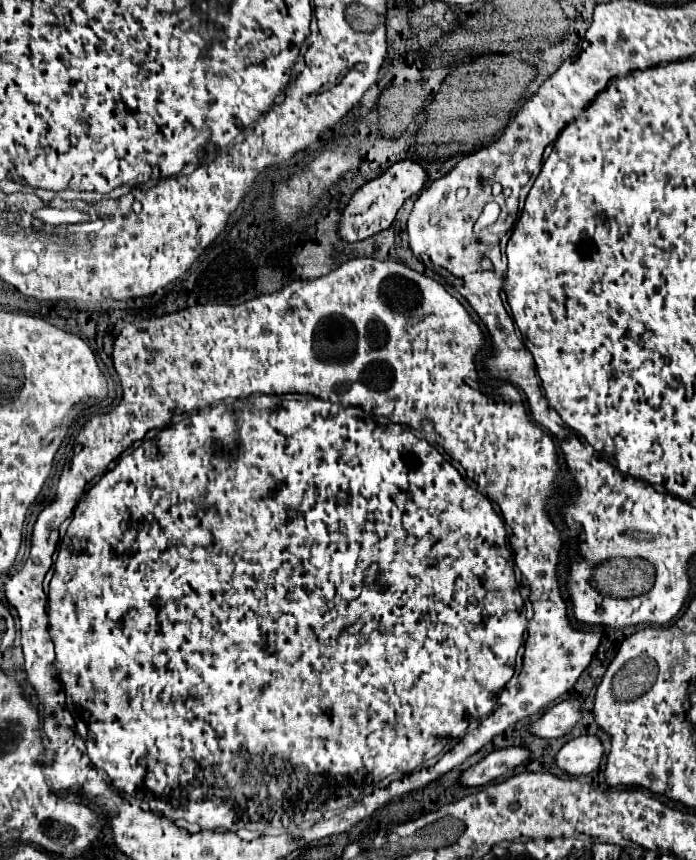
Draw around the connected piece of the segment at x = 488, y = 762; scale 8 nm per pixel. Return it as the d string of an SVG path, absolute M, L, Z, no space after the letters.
M505 747L505 749L497 749L493 753L489 753L483 761L479 761L477 765L469 767L463 775L461 775L461 783L469 785L469 787L481 787L487 785L503 775L507 775L509 771L513 771L513 767L519 767L523 763L529 761L531 751L527 747Z

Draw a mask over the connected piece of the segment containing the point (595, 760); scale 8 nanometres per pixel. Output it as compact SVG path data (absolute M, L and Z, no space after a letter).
M581 735L567 741L555 757L557 767L565 769L569 775L589 775L595 771L603 757L601 739L595 735Z

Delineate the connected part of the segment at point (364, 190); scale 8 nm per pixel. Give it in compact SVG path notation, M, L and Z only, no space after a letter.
M403 159L395 165L391 165L383 175L379 175L373 181L367 181L363 187L359 187L355 191L355 195L351 197L349 205L343 211L343 219L339 223L339 235L345 241L361 241L367 239L383 229L387 229L393 219L395 213L401 209L401 205L405 203L405 199L409 199L411 195L417 195L425 183L429 179L429 171L415 159Z

